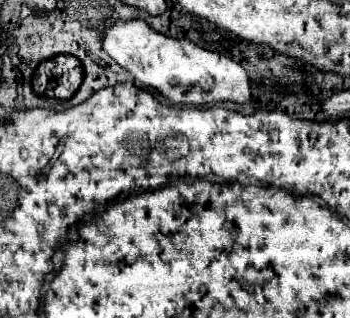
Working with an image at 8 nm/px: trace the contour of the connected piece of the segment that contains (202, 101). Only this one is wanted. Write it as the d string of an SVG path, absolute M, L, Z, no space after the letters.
M141 19L125 23L117 21L111 29L107 29L103 37L103 49L137 81L155 87L173 103L207 105L217 101L233 101L239 105L247 105L251 101L249 75L239 63L219 53L205 51L187 39L179 41L165 37Z

